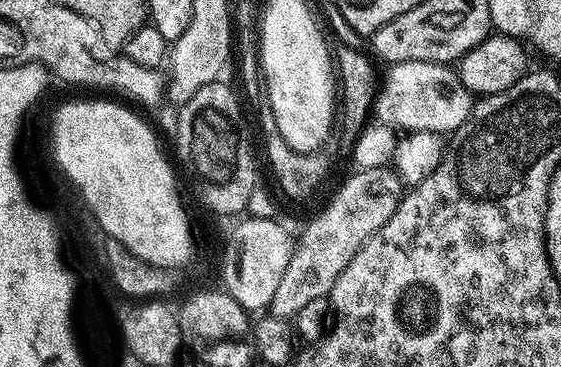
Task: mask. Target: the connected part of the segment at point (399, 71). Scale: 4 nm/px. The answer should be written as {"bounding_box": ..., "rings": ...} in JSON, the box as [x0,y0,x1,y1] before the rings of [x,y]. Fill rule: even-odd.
{"bounding_box":[374,61,474,133],"rings":[[[402,61],[391,64],[385,71],[388,72],[385,75],[383,72],[382,82],[374,100],[374,115],[381,124],[388,124],[406,133],[451,133],[457,131],[470,117],[474,96],[466,89],[466,85],[462,85],[459,74],[449,64]]]}

